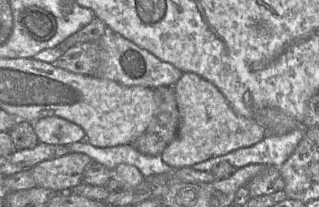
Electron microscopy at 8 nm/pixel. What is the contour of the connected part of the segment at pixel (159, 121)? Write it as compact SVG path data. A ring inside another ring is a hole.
M157 87L159 106L145 132L131 145L140 153L159 156L177 135L180 115L172 87Z

